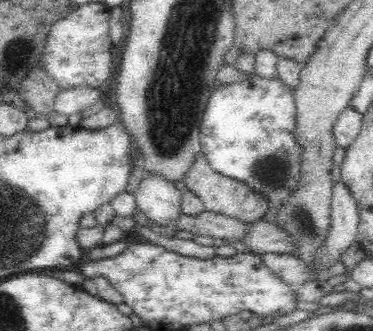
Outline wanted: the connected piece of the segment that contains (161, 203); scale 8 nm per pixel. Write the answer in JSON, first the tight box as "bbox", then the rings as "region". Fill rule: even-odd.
{"bbox":[134,173,181,229],"region":[[[147,173],[134,191],[137,208],[159,227],[174,229],[175,219],[181,215],[181,195],[175,184],[158,173]]]}

